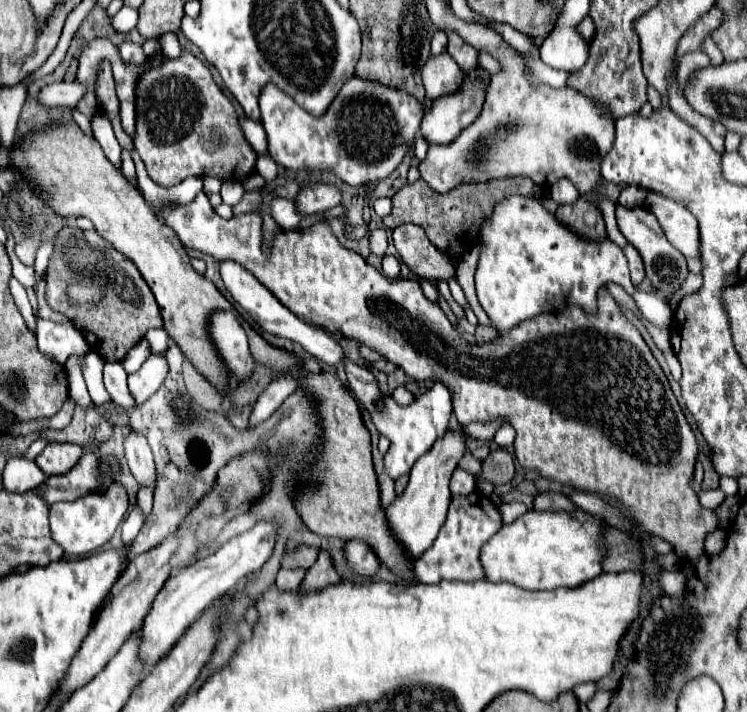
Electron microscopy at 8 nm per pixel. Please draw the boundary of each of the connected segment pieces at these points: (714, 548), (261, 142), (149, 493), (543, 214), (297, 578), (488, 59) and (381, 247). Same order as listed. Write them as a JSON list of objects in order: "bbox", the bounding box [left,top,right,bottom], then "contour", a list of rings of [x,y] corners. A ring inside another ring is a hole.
[{"bbox":[705,528,727,555],"contour":[[[718,528],[713,533],[710,533],[705,538],[705,552],[709,555],[715,555],[721,552],[726,544],[727,532]]]},{"bbox":[239,117,267,153],"contour":[[[239,117],[239,125],[241,125],[241,131],[245,133],[245,139],[249,141],[249,145],[259,153],[267,153],[267,139],[265,139],[261,123],[251,121],[247,117]]]},{"bbox":[139,487,153,515],"contour":[[[141,487],[141,489],[139,489],[139,505],[141,505],[141,509],[143,509],[145,515],[151,513],[151,505],[153,505],[153,489],[149,489],[149,487]]]},{"bbox":[475,195,673,333],"contour":[[[511,195],[499,201],[493,215],[483,221],[477,245],[481,247],[475,271],[477,299],[499,333],[541,313],[559,313],[567,305],[579,305],[585,313],[595,313],[597,291],[609,281],[621,285],[659,329],[665,329],[673,315],[667,299],[633,287],[621,247],[609,237],[601,241],[581,237],[549,213],[539,199]]]},{"bbox":[277,569,305,591],"contour":[[[281,569],[277,575],[277,589],[279,591],[295,591],[301,585],[303,577],[305,577],[303,569],[297,569],[297,571]]]},{"bbox":[479,51,503,75],"contour":[[[479,51],[479,67],[483,67],[489,75],[503,71],[503,65],[499,65],[499,61],[495,61],[495,57],[487,55],[485,51]]]},{"bbox":[369,229,388,256],"contour":[[[377,229],[369,234],[371,253],[377,256],[385,256],[388,247],[388,236],[384,229]]]}]

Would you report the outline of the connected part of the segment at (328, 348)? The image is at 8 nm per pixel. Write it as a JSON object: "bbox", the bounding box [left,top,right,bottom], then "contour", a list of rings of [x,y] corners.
{"bbox":[219,261,342,364],"contour":[[[221,261],[219,263],[219,271],[221,271],[221,279],[227,287],[227,291],[231,293],[231,297],[251,315],[251,319],[261,327],[265,329],[267,333],[273,333],[273,335],[279,335],[279,337],[285,337],[285,339],[291,339],[295,343],[299,343],[307,353],[320,361],[327,364],[334,364],[334,348],[342,348],[339,346],[333,338],[329,337],[321,327],[315,327],[303,319],[299,319],[297,315],[293,315],[285,305],[279,303],[279,299],[275,295],[269,293],[269,289],[265,289],[245,267],[241,267],[239,263],[235,261]]]}

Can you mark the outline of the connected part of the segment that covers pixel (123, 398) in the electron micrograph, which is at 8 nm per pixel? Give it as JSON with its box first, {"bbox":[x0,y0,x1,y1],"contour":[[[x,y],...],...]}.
{"bbox":[103,363,135,409],"contour":[[[105,363],[103,383],[105,383],[105,389],[109,391],[109,395],[113,397],[113,401],[117,405],[127,407],[127,409],[135,407],[135,401],[131,399],[131,395],[127,391],[127,373],[121,367],[121,363]]]}

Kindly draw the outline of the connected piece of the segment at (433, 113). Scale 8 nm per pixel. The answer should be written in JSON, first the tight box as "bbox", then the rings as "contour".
{"bbox":[421,69,489,145],"contour":[[[473,69],[467,73],[461,89],[453,95],[443,95],[439,99],[435,99],[433,107],[425,113],[423,117],[423,123],[421,123],[421,135],[427,143],[431,145],[447,145],[451,143],[463,127],[471,125],[471,121],[475,121],[481,105],[483,105],[483,99],[485,99],[485,91],[487,91],[487,85],[489,85],[489,75],[483,71],[483,69]]]}

